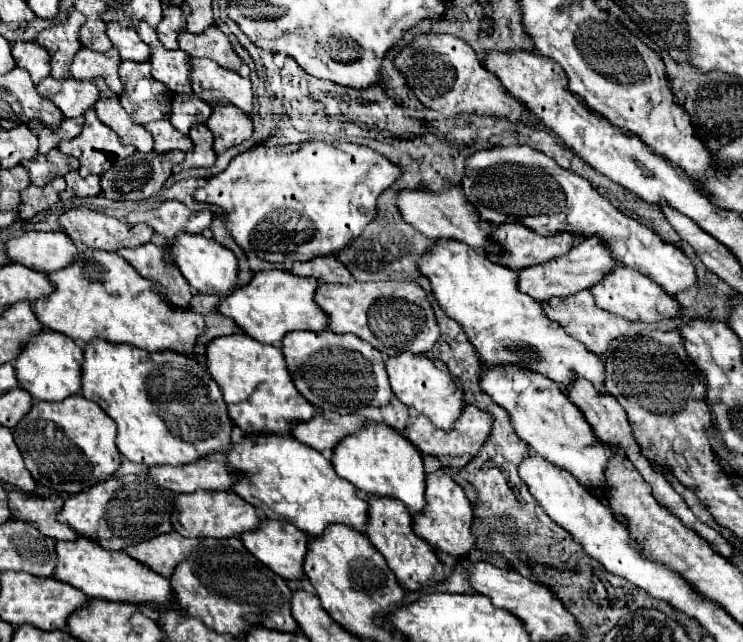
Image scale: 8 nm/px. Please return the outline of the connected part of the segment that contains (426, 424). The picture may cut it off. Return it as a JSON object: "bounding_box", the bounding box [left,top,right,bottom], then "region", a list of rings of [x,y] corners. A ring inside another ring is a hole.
{"bounding_box":[407,405,493,469],"region":[[[465,405],[463,415],[459,417],[459,421],[455,423],[455,427],[451,431],[443,431],[443,429],[433,427],[431,421],[427,421],[427,417],[423,417],[423,415],[411,417],[407,421],[407,439],[423,455],[437,457],[443,467],[463,469],[467,465],[467,461],[471,461],[471,457],[475,457],[475,453],[479,453],[479,449],[483,447],[483,441],[487,441],[487,437],[491,435],[491,429],[493,429],[493,417],[491,417],[491,413],[481,411],[475,405]]]}

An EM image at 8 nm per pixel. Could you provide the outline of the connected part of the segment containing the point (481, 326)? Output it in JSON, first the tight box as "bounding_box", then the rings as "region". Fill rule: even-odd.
{"bounding_box":[419,241,605,389],"region":[[[439,241],[433,251],[423,255],[419,259],[419,271],[429,277],[433,295],[441,309],[467,333],[469,341],[477,349],[479,357],[485,361],[489,367],[503,367],[503,365],[519,365],[525,369],[531,369],[535,373],[541,373],[555,381],[561,389],[569,389],[575,385],[575,375],[591,381],[595,389],[603,389],[605,379],[605,369],[601,357],[595,353],[587,351],[585,345],[579,345],[579,341],[571,339],[563,327],[555,321],[551,321],[545,313],[539,301],[535,301],[531,295],[523,293],[517,289],[517,279],[515,273],[499,263],[493,263],[487,255],[471,249],[469,245],[463,245],[459,241]]]}

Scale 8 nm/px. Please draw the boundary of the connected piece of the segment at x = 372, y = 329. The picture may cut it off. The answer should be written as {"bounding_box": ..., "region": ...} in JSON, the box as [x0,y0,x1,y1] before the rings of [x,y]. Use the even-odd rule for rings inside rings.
{"bounding_box":[315,281,439,357],"region":[[[355,281],[349,285],[319,283],[315,301],[331,317],[329,329],[333,333],[353,333],[359,339],[371,343],[375,349],[379,349],[383,357],[395,357],[403,351],[411,353],[431,351],[435,341],[439,341],[439,325],[435,321],[433,309],[407,301],[401,303],[403,299],[399,301],[395,299],[395,303],[391,303],[391,295],[425,295],[425,291],[417,283],[391,285],[391,281],[377,281],[377,283]]]}

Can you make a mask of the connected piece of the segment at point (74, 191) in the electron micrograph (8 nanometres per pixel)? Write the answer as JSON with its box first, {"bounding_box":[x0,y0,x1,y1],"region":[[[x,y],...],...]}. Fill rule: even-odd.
{"bounding_box":[61,171,101,201],"region":[[[71,171],[65,175],[67,181],[67,189],[61,193],[63,201],[69,201],[73,197],[97,197],[101,193],[99,187],[99,177],[91,175],[91,177],[81,177],[77,171]]]}

